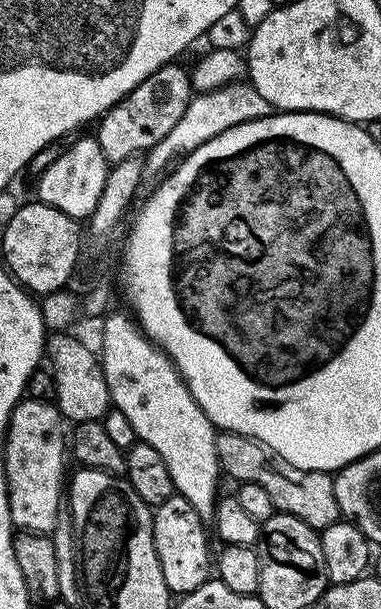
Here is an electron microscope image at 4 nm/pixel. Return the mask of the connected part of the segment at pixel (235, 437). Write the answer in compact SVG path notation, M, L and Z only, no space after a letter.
M224 430L217 432L217 461L221 464L221 471L226 477L229 475L233 482L263 486L263 490L271 494L271 502L276 511L291 514L307 522L307 526L320 530L331 526L339 519L333 476L328 472L302 472L300 470L280 472L272 464L274 461L265 445L251 439L250 436Z

